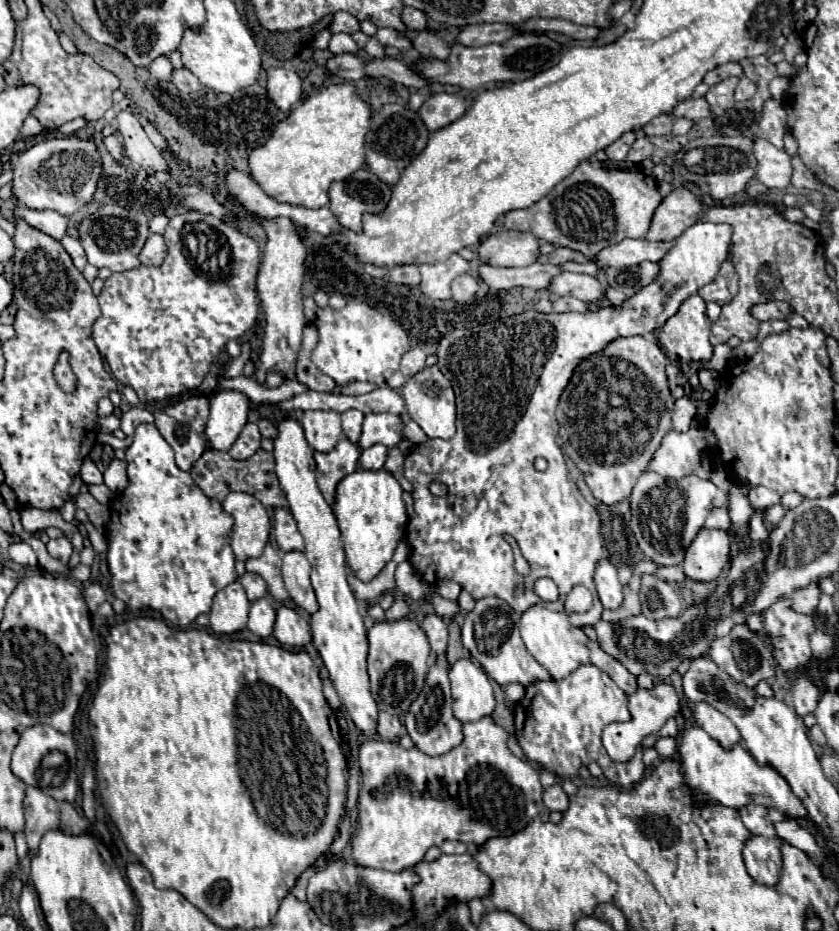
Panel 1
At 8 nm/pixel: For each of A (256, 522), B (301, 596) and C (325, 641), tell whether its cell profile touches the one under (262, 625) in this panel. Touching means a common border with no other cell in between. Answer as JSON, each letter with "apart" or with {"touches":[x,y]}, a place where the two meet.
{"A":"apart","B":"apart","C":"apart"}

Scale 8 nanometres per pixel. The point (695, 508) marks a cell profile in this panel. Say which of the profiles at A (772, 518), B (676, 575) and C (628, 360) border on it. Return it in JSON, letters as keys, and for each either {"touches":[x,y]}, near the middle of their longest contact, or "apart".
{"A":"apart","B":{"touches":[670,565]},"C":{"touches":[634,485]}}

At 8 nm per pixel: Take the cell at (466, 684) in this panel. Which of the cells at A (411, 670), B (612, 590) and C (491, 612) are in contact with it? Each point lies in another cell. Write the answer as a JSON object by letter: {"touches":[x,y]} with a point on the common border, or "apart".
{"A":"apart","B":"apart","C":{"touches":[482,668]}}

